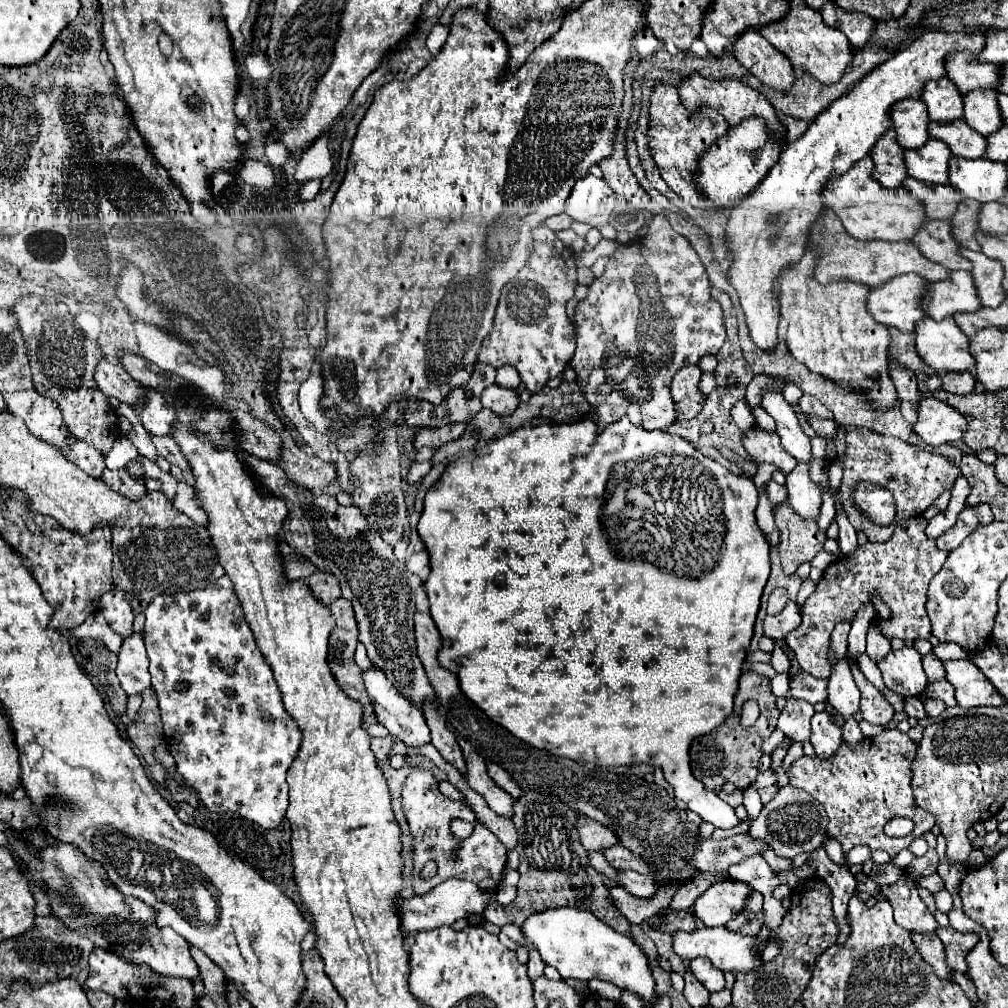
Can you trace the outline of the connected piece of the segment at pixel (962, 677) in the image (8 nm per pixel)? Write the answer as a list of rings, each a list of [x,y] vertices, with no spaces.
[[[971,660],[945,662],[945,678],[955,688],[955,700],[963,708],[1001,706],[1003,698],[995,686],[973,666]]]

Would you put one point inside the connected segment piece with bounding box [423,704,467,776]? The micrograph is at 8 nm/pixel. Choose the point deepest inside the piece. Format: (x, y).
(442, 737)

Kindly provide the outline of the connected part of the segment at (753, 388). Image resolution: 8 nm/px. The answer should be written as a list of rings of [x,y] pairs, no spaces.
[[[763,374],[755,375],[746,388],[745,400],[751,407],[758,405],[765,392],[771,390],[782,392],[785,385],[786,382],[783,382],[783,380],[770,379]]]

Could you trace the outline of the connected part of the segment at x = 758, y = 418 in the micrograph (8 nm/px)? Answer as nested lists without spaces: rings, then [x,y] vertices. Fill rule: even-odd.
[[[757,406],[757,408],[753,410],[753,416],[755,416],[755,422],[757,422],[763,430],[775,432],[775,422],[773,422],[773,418],[769,418],[769,414],[765,414],[765,410],[761,410],[761,406]]]

